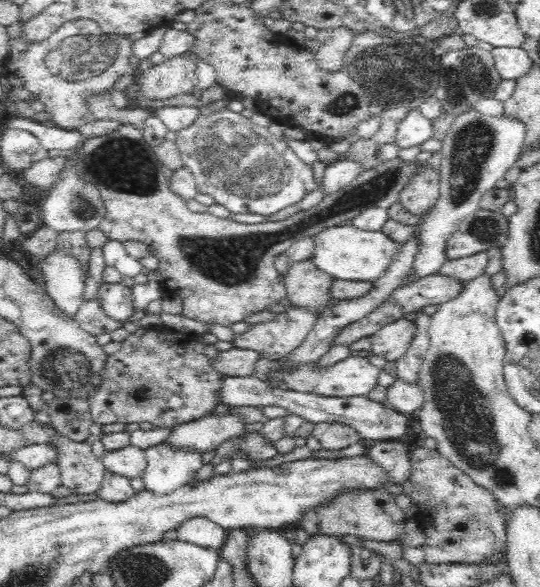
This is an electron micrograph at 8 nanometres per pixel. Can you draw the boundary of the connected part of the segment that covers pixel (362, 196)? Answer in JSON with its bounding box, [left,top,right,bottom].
[73,125,425,327]

